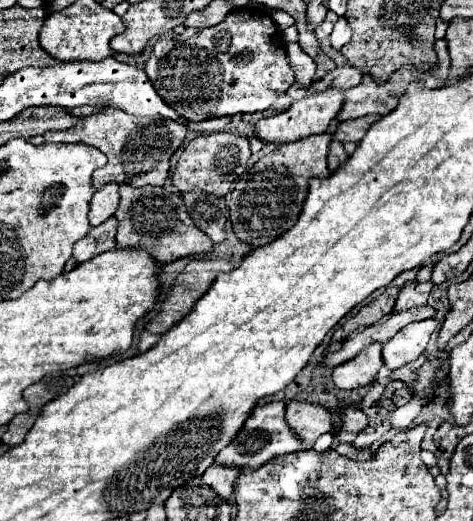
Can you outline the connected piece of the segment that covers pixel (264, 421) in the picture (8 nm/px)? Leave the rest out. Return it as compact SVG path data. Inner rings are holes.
M272 401L272 403L266 403L262 407L256 407L254 413L250 415L250 419L246 419L242 431L234 437L234 443L230 443L228 447L224 447L218 453L216 463L228 465L228 467L240 467L240 469L242 467L260 467L262 463L270 461L272 457L286 455L292 451L302 451L304 445L298 439L298 435L290 429L284 415L286 415L284 401Z

